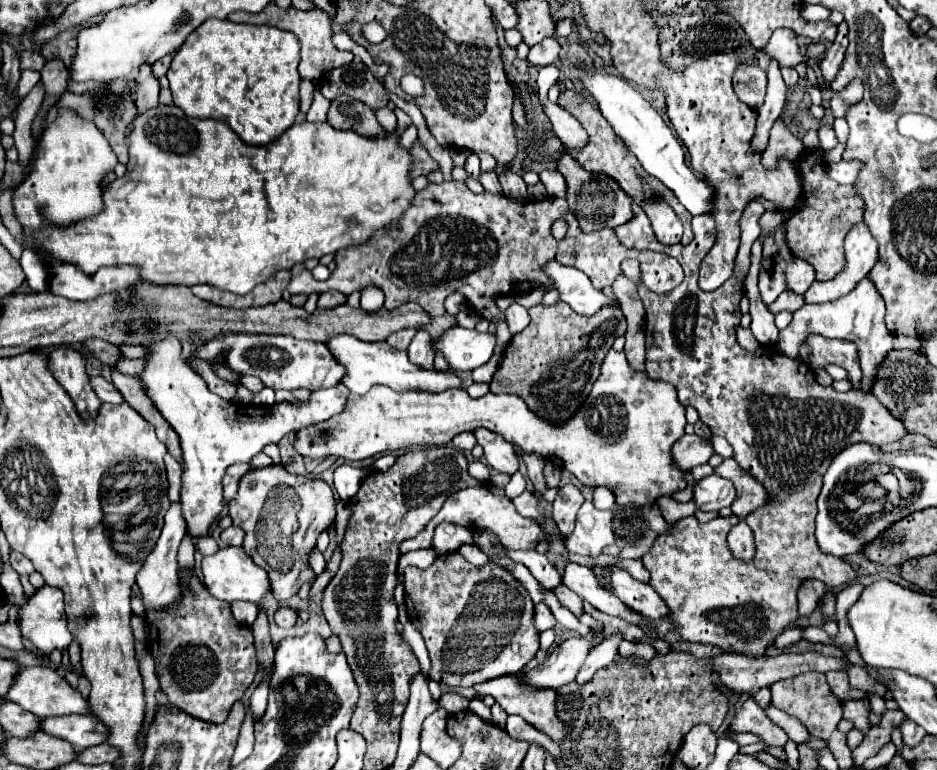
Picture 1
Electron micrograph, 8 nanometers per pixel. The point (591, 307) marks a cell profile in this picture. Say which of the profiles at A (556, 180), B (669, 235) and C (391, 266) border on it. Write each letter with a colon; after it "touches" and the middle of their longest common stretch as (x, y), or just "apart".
A: apart
B: apart
C: touches (568, 266)

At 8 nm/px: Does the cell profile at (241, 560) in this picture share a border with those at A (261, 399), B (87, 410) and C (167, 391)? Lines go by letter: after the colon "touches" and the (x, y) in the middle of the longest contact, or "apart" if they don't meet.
A: apart
B: apart
C: touches (212, 553)

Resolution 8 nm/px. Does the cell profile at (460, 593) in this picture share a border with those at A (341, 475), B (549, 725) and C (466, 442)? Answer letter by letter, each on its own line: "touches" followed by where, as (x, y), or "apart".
A: apart
B: touches (495, 678)
C: apart

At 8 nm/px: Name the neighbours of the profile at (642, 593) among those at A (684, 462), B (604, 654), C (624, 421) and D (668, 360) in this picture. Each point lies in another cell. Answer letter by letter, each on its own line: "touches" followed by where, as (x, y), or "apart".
A: apart
B: apart
C: apart
D: touches (662, 598)

